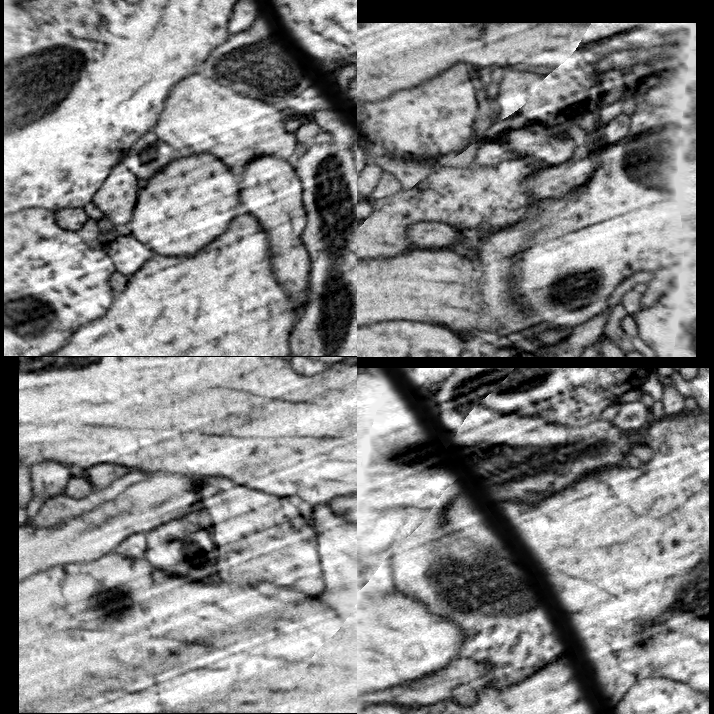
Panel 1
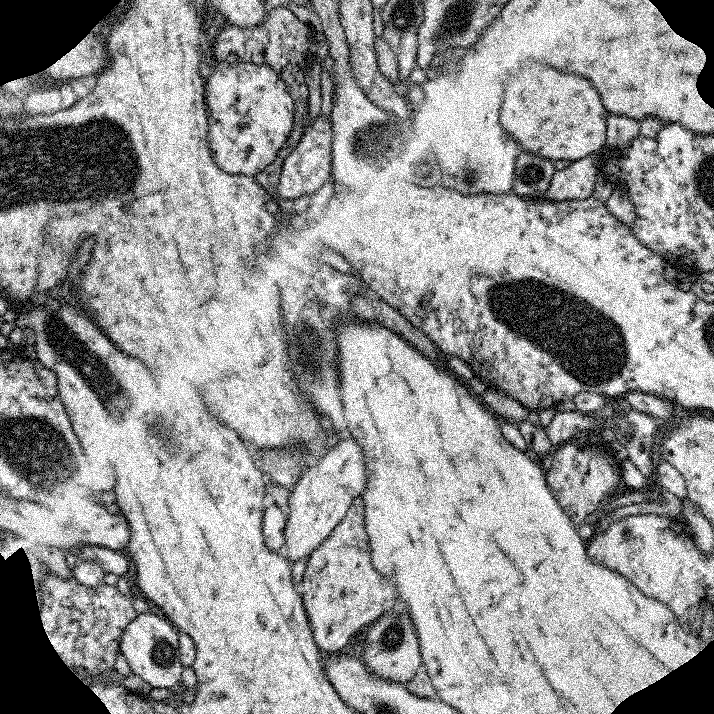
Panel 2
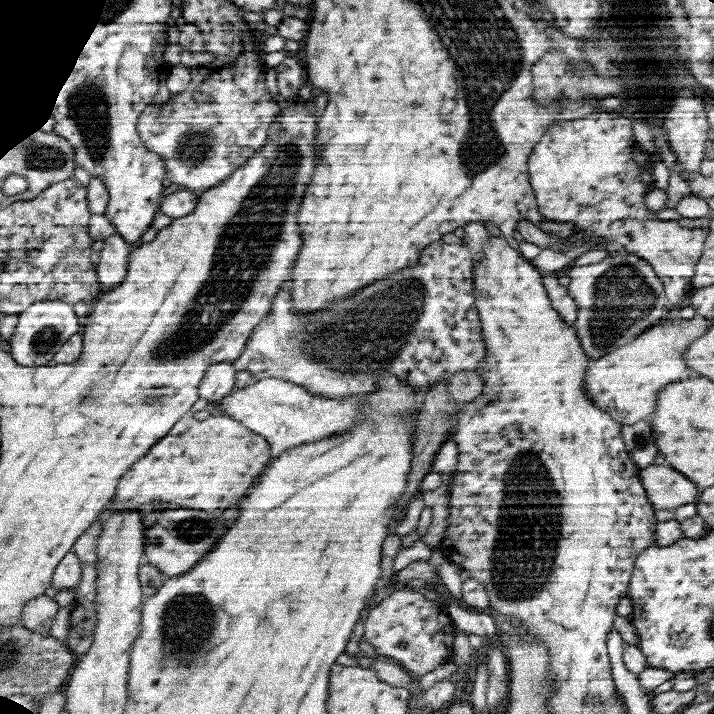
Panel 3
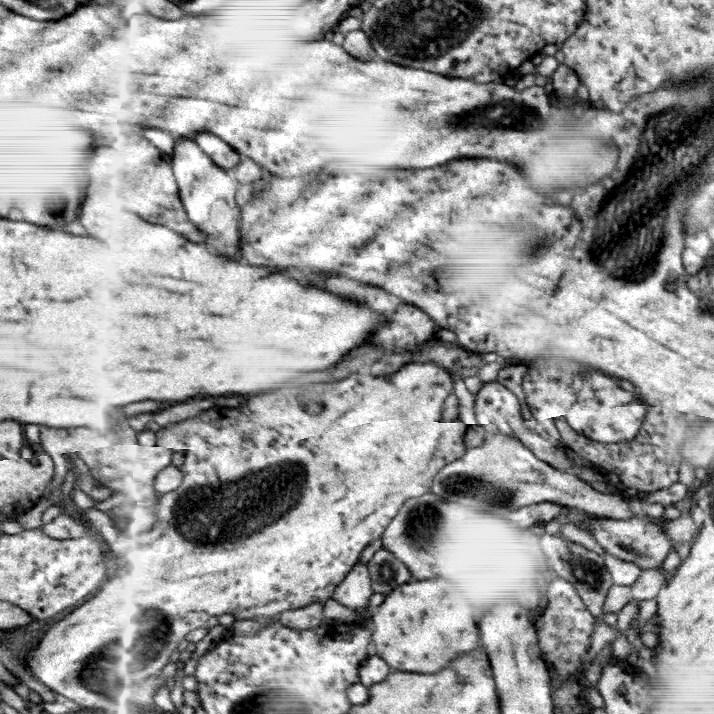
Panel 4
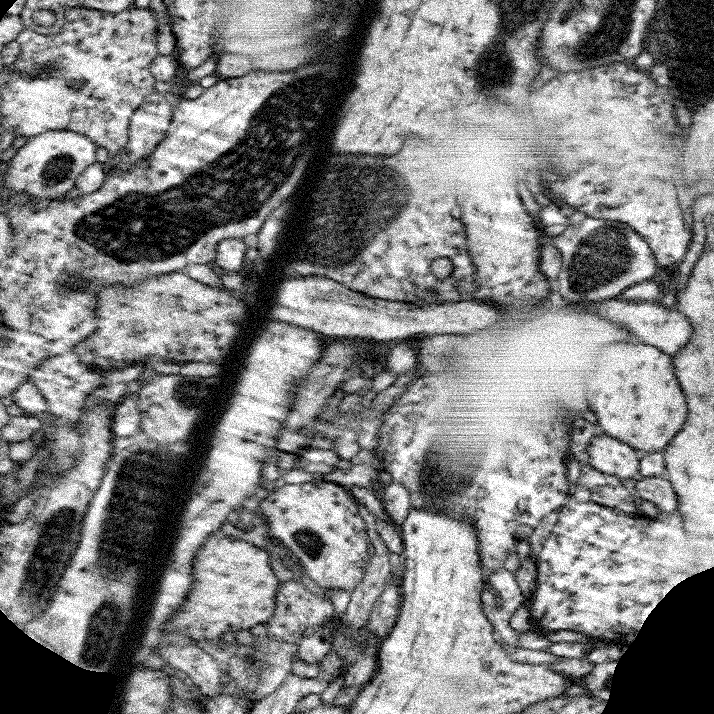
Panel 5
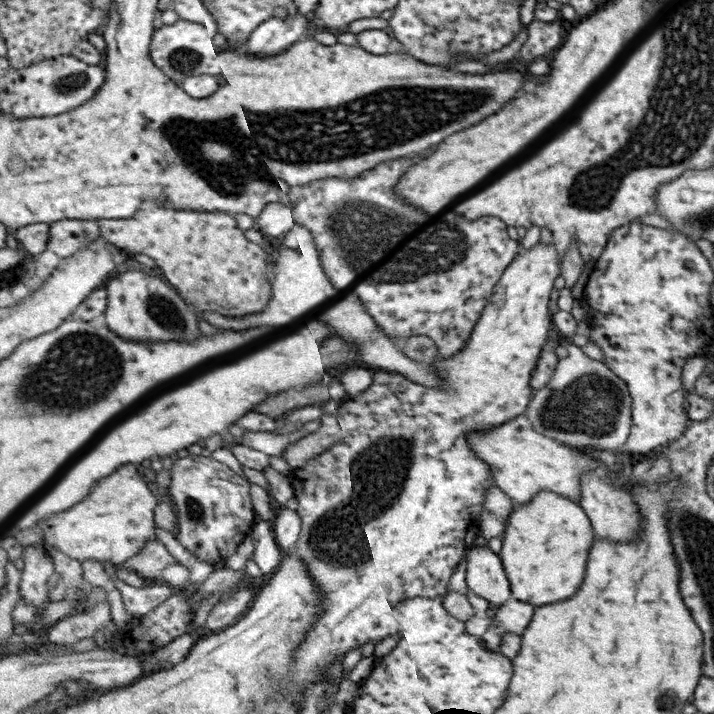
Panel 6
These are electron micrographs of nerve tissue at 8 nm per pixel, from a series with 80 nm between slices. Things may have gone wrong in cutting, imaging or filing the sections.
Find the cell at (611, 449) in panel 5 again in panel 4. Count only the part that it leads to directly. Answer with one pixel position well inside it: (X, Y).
(356, 590)

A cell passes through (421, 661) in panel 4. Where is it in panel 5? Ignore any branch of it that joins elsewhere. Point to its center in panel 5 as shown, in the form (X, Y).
(632, 388)

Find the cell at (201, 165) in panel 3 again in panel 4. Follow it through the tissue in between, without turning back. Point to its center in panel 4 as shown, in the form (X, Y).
(480, 26)

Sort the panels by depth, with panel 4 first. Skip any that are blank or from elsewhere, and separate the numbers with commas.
4, 2, 1, 3, 6, 5

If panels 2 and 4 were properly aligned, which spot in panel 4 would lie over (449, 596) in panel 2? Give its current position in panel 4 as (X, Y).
(60, 282)

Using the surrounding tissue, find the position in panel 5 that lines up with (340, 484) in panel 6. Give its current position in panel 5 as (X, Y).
(411, 438)

